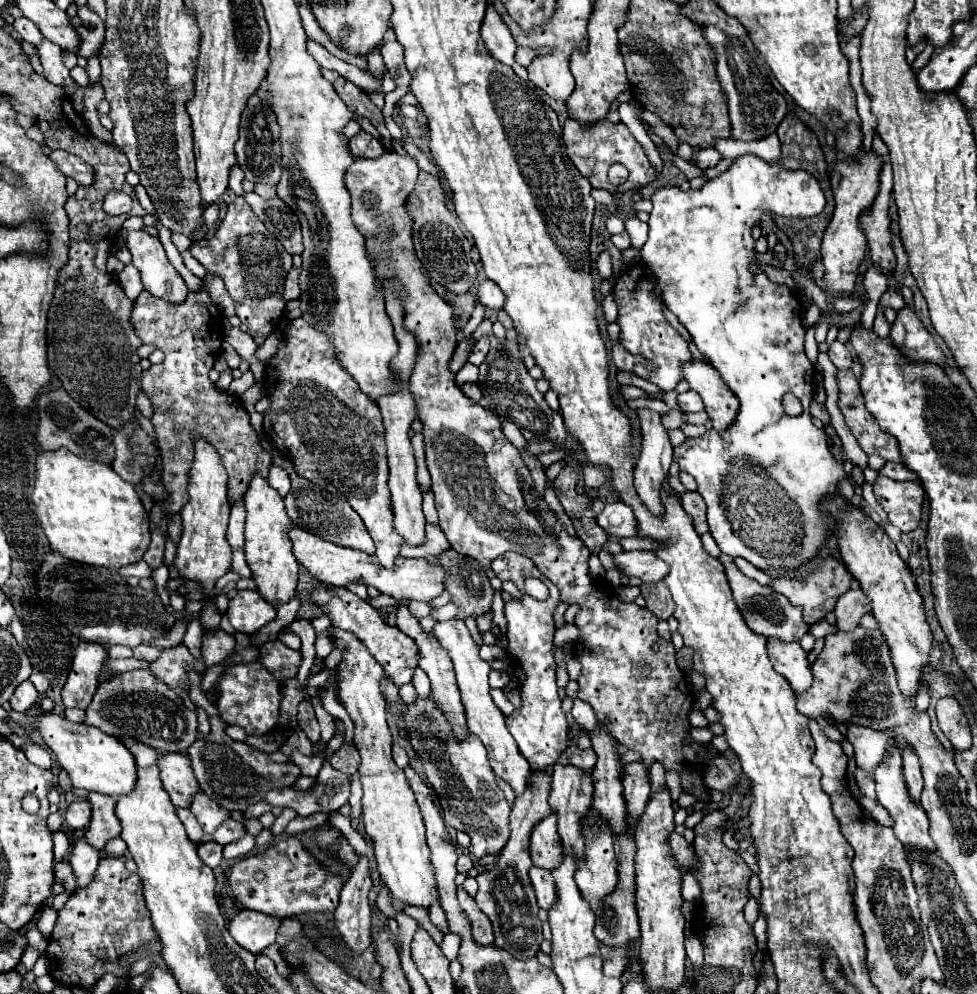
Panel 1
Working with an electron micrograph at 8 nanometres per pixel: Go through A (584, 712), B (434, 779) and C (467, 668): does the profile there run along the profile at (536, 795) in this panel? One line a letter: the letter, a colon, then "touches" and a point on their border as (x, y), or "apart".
A: apart
B: touches (509, 829)
C: touches (527, 783)

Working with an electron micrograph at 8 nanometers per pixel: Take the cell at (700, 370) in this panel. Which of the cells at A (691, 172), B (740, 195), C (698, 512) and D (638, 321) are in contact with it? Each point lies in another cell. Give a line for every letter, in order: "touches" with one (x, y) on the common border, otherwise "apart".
A: apart
B: touches (731, 391)
C: apart
D: touches (683, 366)

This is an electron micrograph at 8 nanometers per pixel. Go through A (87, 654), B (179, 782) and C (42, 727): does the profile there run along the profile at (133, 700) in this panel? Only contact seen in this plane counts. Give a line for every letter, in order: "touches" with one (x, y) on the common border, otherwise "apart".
A: touches (93, 695)
B: touches (173, 752)
C: touches (101, 730)

